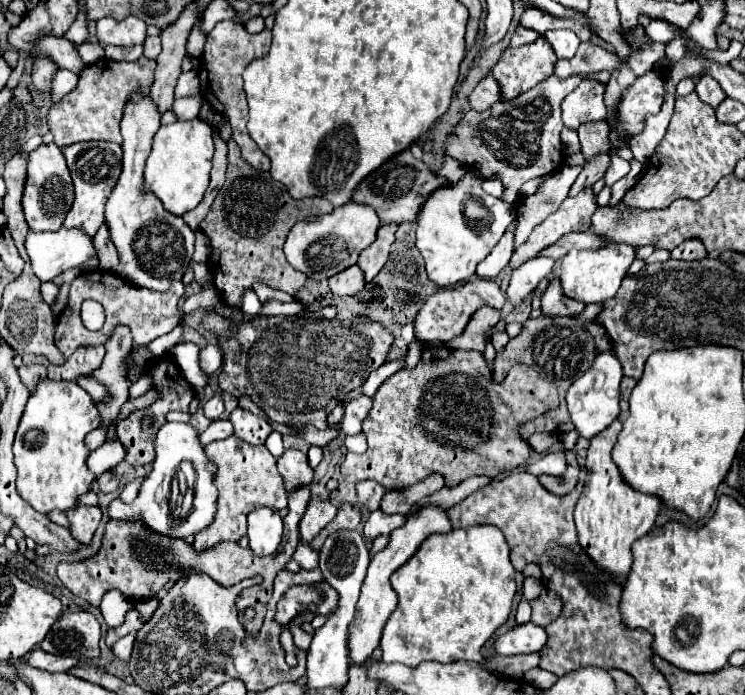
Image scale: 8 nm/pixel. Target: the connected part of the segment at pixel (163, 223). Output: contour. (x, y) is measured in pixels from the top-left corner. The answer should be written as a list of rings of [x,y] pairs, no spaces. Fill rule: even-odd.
[[[134,95],[126,105],[126,113],[120,123],[124,137],[122,175],[116,189],[108,197],[104,209],[104,223],[120,257],[116,273],[138,287],[164,291],[172,285],[172,281],[180,281],[186,271],[186,265],[190,265],[194,251],[194,231],[188,229],[188,225],[184,225],[182,217],[172,217],[172,213],[164,213],[156,197],[140,197],[144,165],[150,155],[152,137],[160,127],[158,119],[160,113],[152,105],[152,99],[148,95]]]

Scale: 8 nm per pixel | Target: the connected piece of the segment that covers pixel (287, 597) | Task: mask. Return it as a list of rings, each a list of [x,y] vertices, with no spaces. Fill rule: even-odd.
[[[326,581],[314,585],[292,585],[278,601],[276,621],[284,625],[302,613],[328,615],[334,607],[336,607],[336,591]]]

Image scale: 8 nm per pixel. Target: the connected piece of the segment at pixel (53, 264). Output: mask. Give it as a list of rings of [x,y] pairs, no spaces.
[[[60,229],[56,233],[28,231],[26,253],[34,275],[40,281],[52,281],[66,269],[78,267],[88,259],[96,259],[96,249],[90,237],[84,237],[80,229]]]

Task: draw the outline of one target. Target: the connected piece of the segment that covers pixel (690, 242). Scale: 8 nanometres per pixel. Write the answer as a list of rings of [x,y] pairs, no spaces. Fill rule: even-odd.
[[[686,239],[676,249],[670,251],[670,257],[672,259],[684,259],[684,261],[702,259],[702,257],[706,257],[706,249],[704,249],[702,241],[698,241],[698,239]]]

